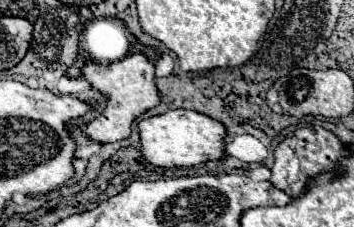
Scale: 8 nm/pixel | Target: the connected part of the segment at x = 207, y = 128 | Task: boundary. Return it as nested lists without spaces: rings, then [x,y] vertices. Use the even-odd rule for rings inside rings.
[[[168,110],[160,116],[150,116],[138,122],[140,154],[146,162],[162,168],[196,166],[208,160],[220,160],[224,148],[224,126],[218,120],[202,116],[192,110]]]

